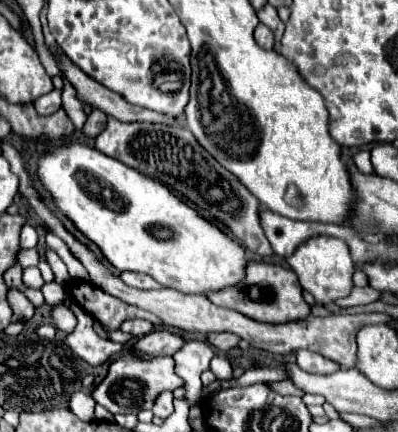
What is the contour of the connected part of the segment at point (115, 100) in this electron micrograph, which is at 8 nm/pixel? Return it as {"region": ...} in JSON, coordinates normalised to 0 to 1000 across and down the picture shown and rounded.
{"region":[[[153,127],[153,150],[158,150],[158,169],[163,178],[183,192],[183,201],[193,206],[193,225],[224,234],[234,248],[264,257],[269,266],[284,266],[299,280],[374,280],[374,285],[415,285],[415,289],[455,289],[455,271],[425,271],[425,266],[405,266],[394,257],[379,252],[359,252],[349,243],[334,243],[324,234],[314,234],[299,215],[274,211],[269,201],[259,201],[254,192],[244,192],[239,183],[229,183],[224,174],[214,174],[209,164],[198,164],[198,155],[188,155],[168,132]]]}

